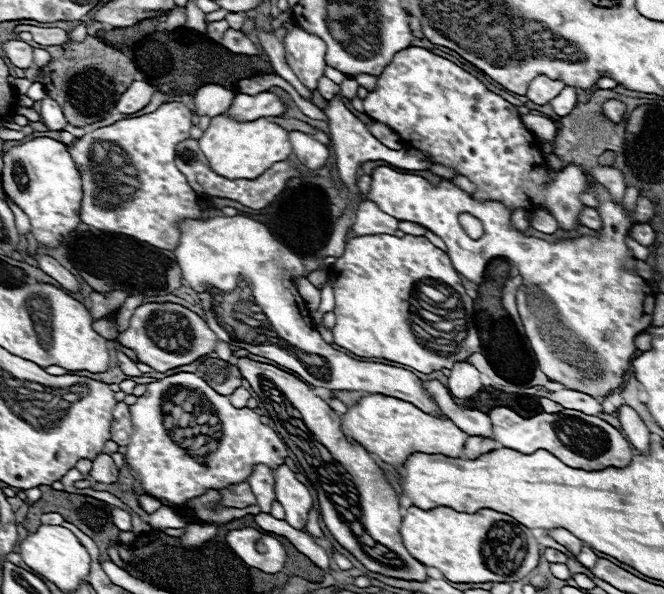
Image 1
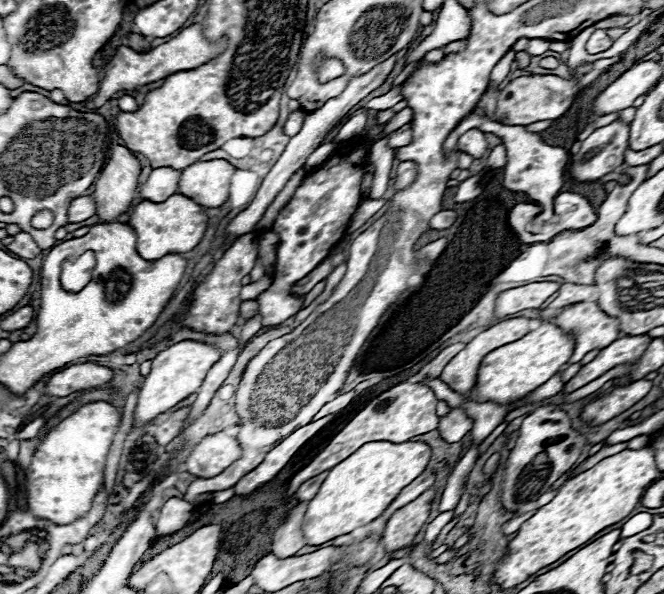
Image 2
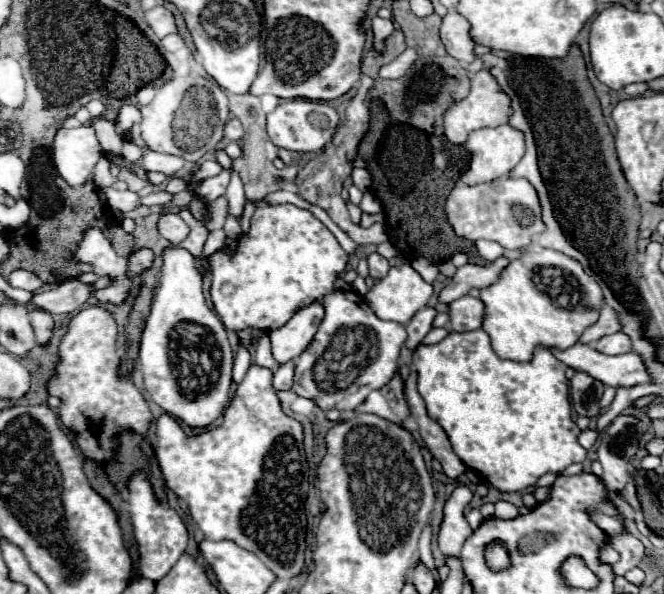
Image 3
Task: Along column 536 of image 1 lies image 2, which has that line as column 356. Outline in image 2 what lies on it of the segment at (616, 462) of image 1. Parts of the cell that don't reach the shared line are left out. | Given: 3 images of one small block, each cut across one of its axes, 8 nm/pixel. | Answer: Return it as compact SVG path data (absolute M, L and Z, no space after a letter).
M402 382L396 384L394 388L382 392L374 400L370 400L330 442L328 446L310 462L310 478L318 476L324 470L334 468L340 460L348 458L352 452L356 452L362 444L366 442L378 442L378 440L388 440L388 442L408 442L414 436L432 432L438 428L438 418L436 418L436 396L428 386L422 384L412 384L412 382Z

